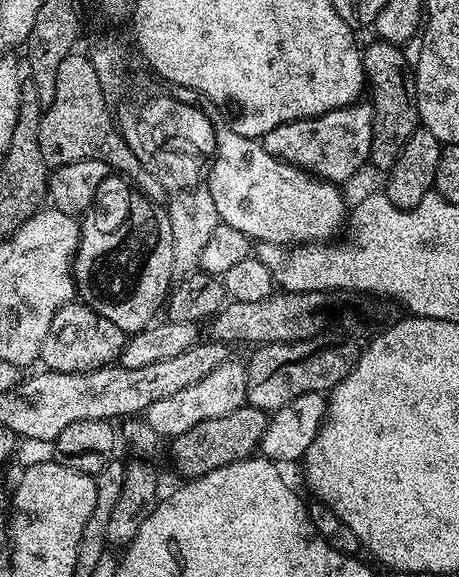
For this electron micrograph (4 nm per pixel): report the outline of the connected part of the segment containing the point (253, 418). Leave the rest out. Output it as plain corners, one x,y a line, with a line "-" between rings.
248,406
231,414
223,414
223,418
207,418
207,422
199,422
197,426
191,426
191,430
172,437
173,464
181,478
194,480
195,477
207,474
219,466
248,460
258,451
263,430
268,424
267,413

